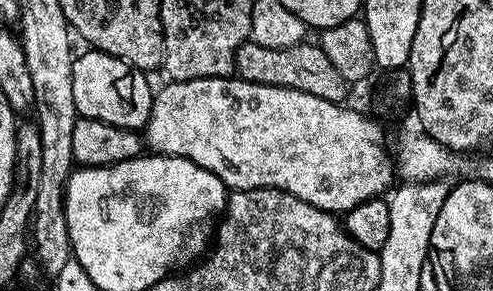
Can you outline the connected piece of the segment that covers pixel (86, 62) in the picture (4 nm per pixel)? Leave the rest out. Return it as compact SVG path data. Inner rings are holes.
M90 48L85 52L87 54L80 55L79 53L75 57L72 68L72 93L79 115L83 118L100 120L104 124L119 126L122 130L141 131L145 127L146 121L150 119L150 106L154 103L154 94L152 89L150 90L149 80L146 79L149 77L132 64L111 54L106 54L102 50Z

